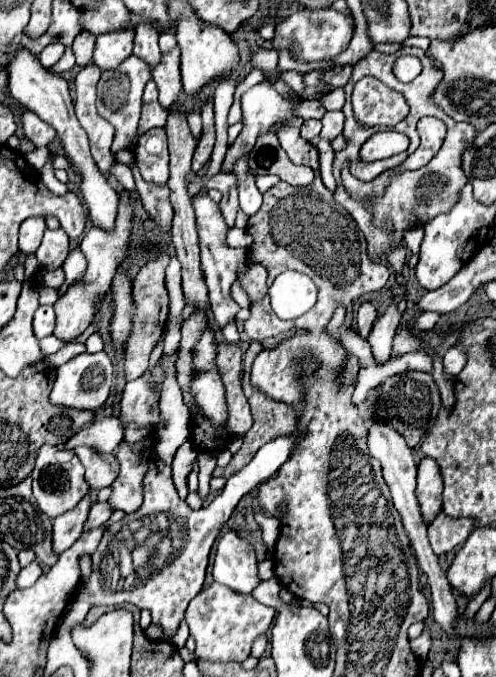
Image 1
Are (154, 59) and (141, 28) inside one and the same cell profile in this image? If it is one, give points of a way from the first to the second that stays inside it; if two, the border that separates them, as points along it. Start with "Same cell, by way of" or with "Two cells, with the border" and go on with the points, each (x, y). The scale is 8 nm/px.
Same cell, by way of (148, 52)

